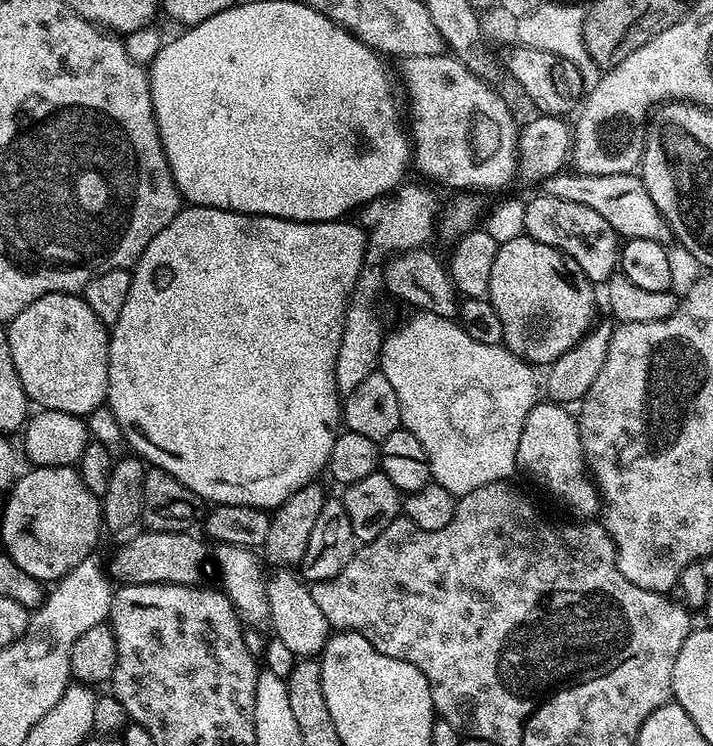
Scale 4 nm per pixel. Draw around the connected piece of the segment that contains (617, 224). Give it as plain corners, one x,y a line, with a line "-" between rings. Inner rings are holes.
565,170
543,181
542,192
546,196
566,198
566,202
579,202
582,206
590,206
590,210
602,214
602,218
606,218
606,222
614,226
617,236
624,240
650,238
659,244
667,245
673,239
671,226
662,218
658,206
654,206
654,198
650,198
643,180
631,172
582,174
575,170

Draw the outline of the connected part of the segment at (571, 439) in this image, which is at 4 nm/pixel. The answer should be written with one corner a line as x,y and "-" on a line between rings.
538,402
526,414
526,426
522,426
522,438
518,438
517,465
524,468
549,492
557,496
576,518
592,518
601,511
600,489
596,487
588,464
584,461
580,426
575,415
567,407
555,402

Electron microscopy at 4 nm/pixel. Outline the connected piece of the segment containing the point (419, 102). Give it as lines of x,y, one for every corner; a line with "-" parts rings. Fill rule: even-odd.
445,54
443,56
427,56
426,58
403,58
402,76
406,81
406,92
410,97
410,139
414,145
414,168
421,172
429,181
437,180
440,184
445,184
448,188
460,188
456,190
475,190
480,192
496,192
499,188
504,188
515,176
518,176
518,123
512,117
512,112
508,109
508,104
492,89
493,85
489,81
478,78
467,68
462,61
457,60
455,55

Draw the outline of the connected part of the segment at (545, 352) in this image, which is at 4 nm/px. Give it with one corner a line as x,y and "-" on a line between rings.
522,235
518,238
510,238
510,242
497,247
494,254
494,267
490,269
490,286
488,287
486,298
492,303
494,310
498,310
498,318
502,321
502,334
504,335
503,347
510,349
515,356
520,356
533,366
547,366
555,362
558,358
562,358
562,354
566,354
566,350
574,347
588,333
589,328
594,323
592,315
596,312
596,296
598,300
597,289
588,281
586,274
582,274
582,266
578,266
578,262
574,262
574,258
563,256
554,246
546,246
534,238

